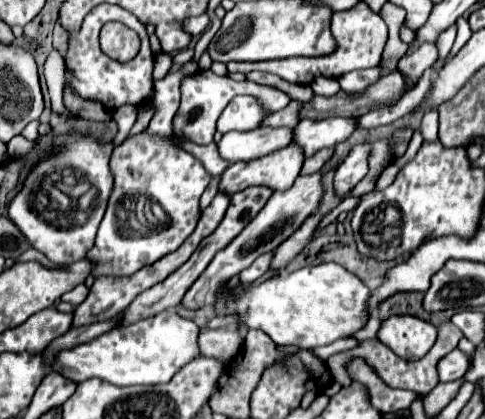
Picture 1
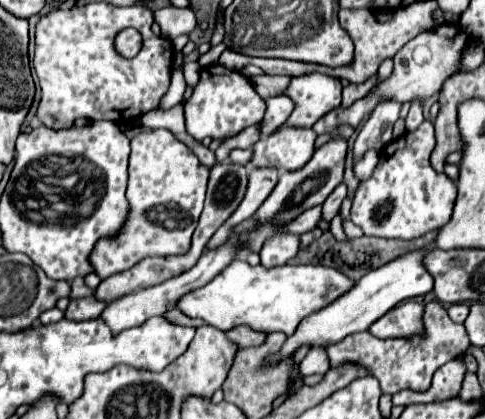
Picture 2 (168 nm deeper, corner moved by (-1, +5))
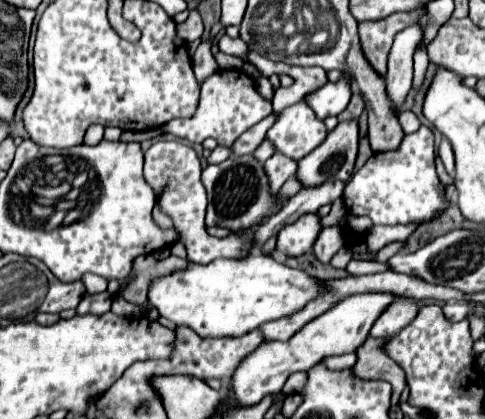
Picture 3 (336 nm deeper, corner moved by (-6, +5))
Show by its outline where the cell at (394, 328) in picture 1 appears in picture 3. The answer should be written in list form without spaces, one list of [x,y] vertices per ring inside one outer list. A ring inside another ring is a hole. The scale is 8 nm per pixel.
[[[394,300],[376,320],[370,330],[372,338],[396,336],[404,326],[408,326],[418,314],[418,306],[414,300]]]

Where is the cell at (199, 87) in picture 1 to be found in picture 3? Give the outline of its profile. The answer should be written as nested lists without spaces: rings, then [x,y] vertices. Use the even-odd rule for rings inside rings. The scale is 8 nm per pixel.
[[[222,70],[214,72],[202,82],[196,114],[186,120],[172,120],[162,126],[162,130],[192,144],[202,144],[206,138],[214,138],[220,146],[232,146],[240,134],[244,134],[248,128],[252,128],[270,114],[272,104],[256,92],[256,80],[252,76],[248,76],[244,70]]]

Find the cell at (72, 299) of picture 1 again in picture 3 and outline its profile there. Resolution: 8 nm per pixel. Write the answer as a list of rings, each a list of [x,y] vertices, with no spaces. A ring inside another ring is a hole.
[[[88,274],[88,276],[84,276],[84,286],[86,286],[86,292],[88,294],[96,294],[96,292],[102,292],[102,290],[106,290],[106,286],[108,286],[108,280],[104,280],[104,278],[100,278],[100,276],[92,276],[92,274]]]

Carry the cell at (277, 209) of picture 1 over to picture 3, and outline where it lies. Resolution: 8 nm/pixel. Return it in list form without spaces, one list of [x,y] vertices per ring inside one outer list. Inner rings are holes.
[[[340,122],[326,140],[298,162],[296,176],[304,186],[318,186],[326,180],[348,180],[358,154],[358,122]]]

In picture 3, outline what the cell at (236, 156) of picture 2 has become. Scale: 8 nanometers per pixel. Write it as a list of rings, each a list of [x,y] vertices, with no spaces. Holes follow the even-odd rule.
[[[266,138],[266,140],[264,140],[264,142],[262,142],[258,148],[256,148],[254,156],[256,156],[256,158],[262,162],[262,164],[264,164],[264,162],[266,162],[266,160],[268,160],[268,158],[274,154],[274,152],[276,152],[276,150],[272,148],[272,142]]]

